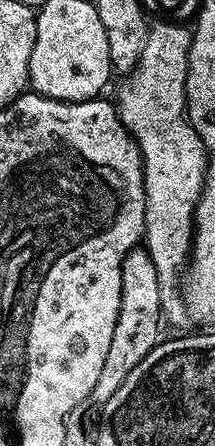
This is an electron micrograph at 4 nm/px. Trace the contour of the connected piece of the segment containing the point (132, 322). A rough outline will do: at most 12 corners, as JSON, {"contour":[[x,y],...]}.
{"contour":[[134,247],[92,402],[121,389],[160,343],[157,269]]}

